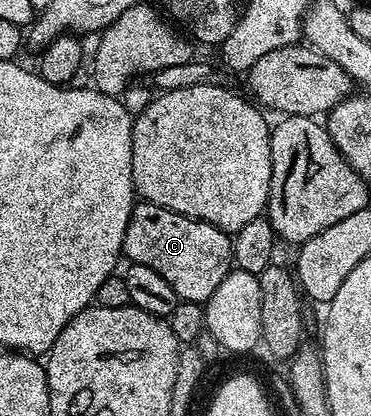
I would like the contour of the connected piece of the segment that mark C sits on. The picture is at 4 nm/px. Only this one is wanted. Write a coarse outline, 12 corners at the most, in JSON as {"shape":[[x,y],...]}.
{"shape":[[135,202],[123,256],[206,304],[232,270],[232,239]]}

